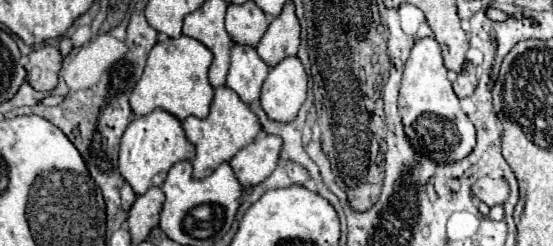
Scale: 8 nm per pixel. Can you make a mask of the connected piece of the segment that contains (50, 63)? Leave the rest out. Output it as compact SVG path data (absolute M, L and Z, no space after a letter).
M44 46L28 54L28 82L36 90L54 90L58 86L58 72L62 66L62 54L54 46Z

